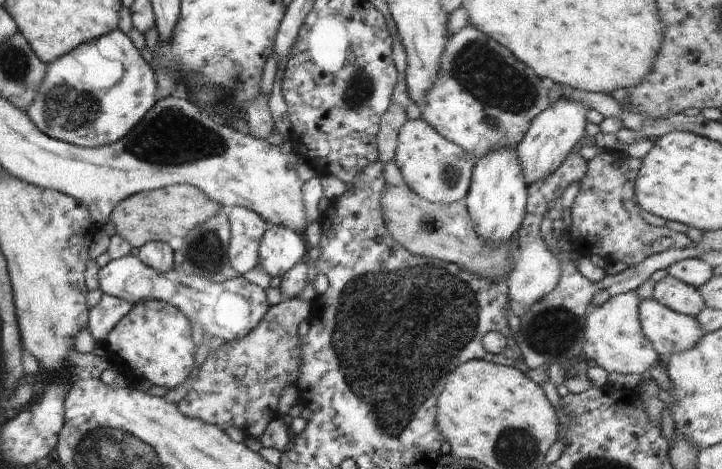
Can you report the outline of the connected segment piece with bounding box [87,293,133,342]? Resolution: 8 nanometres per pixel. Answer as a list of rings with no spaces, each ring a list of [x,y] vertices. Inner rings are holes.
[[[103,293],[100,303],[89,310],[89,321],[87,322],[96,342],[104,342],[114,326],[130,313],[132,306],[133,304],[128,300]]]

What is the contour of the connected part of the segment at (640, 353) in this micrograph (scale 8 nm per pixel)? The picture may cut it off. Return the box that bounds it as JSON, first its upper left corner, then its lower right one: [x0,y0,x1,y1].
[579,291,660,376]

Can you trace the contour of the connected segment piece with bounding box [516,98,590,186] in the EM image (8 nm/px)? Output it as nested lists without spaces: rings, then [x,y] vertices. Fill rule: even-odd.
[[[560,98],[558,102],[554,102],[532,120],[527,134],[524,134],[524,138],[516,148],[528,186],[555,172],[566,156],[585,138],[589,109],[573,99]]]

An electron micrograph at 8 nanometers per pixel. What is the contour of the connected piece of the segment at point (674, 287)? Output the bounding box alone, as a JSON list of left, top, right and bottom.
[652,275,706,318]

